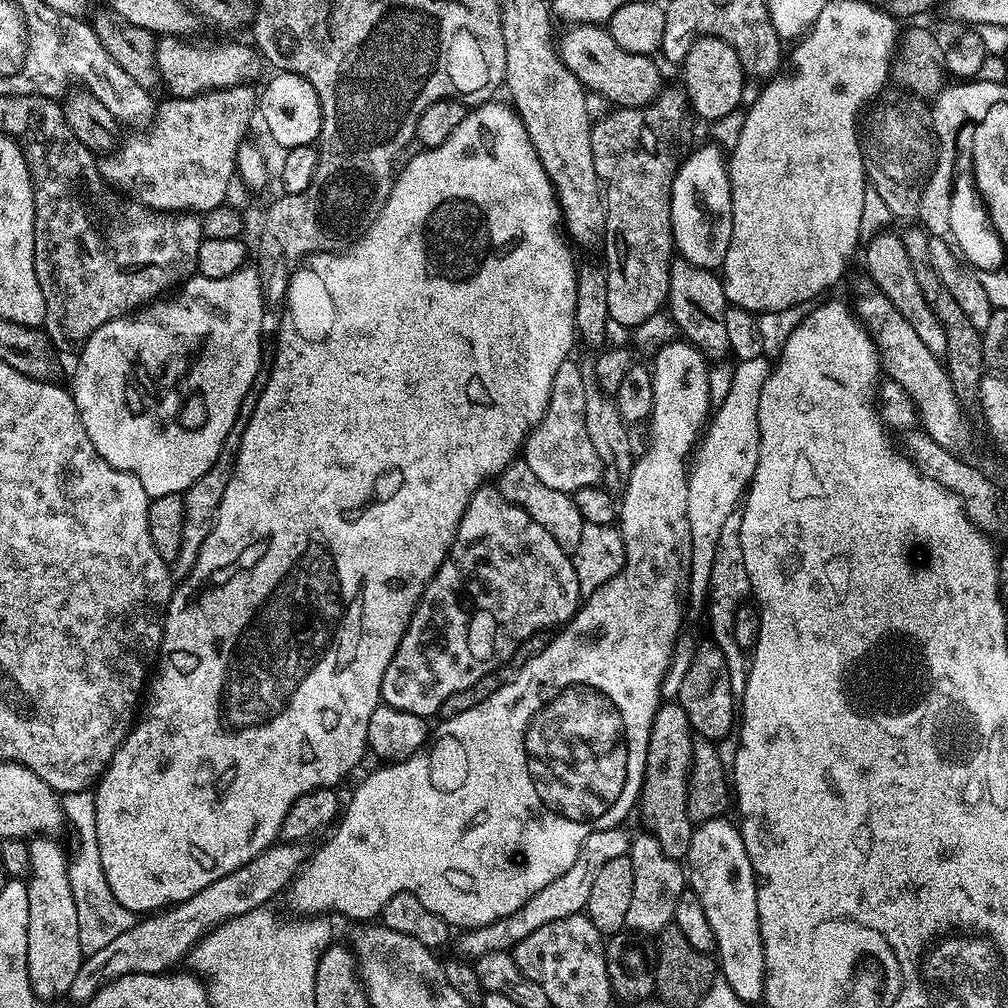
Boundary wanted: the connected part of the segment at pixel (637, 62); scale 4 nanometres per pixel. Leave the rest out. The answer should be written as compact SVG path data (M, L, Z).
M582 24L567 30L558 44L560 56L589 93L601 92L616 108L645 108L660 95L660 68L652 56L622 50L604 26Z

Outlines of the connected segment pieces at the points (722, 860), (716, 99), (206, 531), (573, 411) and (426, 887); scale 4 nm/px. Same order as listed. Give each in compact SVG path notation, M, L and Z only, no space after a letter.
M721 818L707 820L693 827L690 850L686 857L686 884L696 895L698 902L702 902L702 910L706 910L710 930L714 930L719 975L746 1002L759 1001L764 994L764 943L760 937L756 875L752 869L750 854L746 854L742 834L735 823L731 824L728 818Z
M698 36L686 54L682 71L684 93L688 95L688 103L699 119L701 116L705 122L713 122L741 107L746 77L742 62L738 62L738 54L734 54L734 46L722 42L717 36Z
M249 394L244 399L244 405L240 407L240 417L234 422L230 434L226 434L226 442L222 442L222 450L218 454L214 466L210 466L210 470L206 470L206 474L202 474L202 478L198 478L198 482L191 484L182 493L184 498L182 546L178 558L174 561L174 568L177 573L180 571L180 574L187 574L191 570L202 550L202 542L206 542L206 538L210 538L210 530L214 530L218 506L222 506L222 494L226 494L226 486L230 486L230 478L236 471L236 455L240 449L240 439L246 430L254 405L256 405L256 396Z
M572 358L562 362L562 366L558 366L546 414L524 441L522 449L522 458L544 485L569 494L591 484L600 484L602 480L602 465L598 453L594 450L589 435L586 434L586 395L580 367L581 365L575 363L575 359Z
M683 338L669 339L655 349L654 356L656 356L656 364L651 365L652 385L654 386L654 406L650 417L652 442L644 453L640 452L635 457L629 478L622 488L624 500L622 496L618 504L618 527L620 536L624 540L624 564L618 570L618 574L614 574L614 578L610 578L598 590L587 593L586 599L577 608L575 616L557 631L560 632L557 636L553 635L549 639L548 645L539 654L530 658L530 662L526 662L526 666L518 669L513 680L505 679L500 688L480 705L473 706L470 710L463 710L462 713L456 713L448 719L441 719L438 723L440 725L437 728L435 725L431 729L428 743L419 748L411 758L385 763L377 772L370 773L357 786L352 801L349 804L347 801L346 807L339 817L340 829L329 838L326 844L321 846L313 857L311 855L307 859L300 875L294 881L296 900L300 904L305 904L309 908L307 910L309 913L332 914L328 912L336 911L356 920L352 922L372 922L383 913L386 902L390 902L390 898L394 898L394 894L406 891L414 898L418 898L418 902L422 902L422 906L426 906L426 910L430 910L430 914L442 918L453 929L467 930L486 926L490 922L498 922L498 918L506 918L506 914L514 914L514 910L518 910L518 906L526 906L526 902L530 902L530 898L534 898L534 894L538 894L538 890L550 886L550 882L554 882L554 878L566 874L566 870L570 870L570 866L574 866L574 858L578 858L578 850L582 850L582 842L586 838L590 838L590 834L623 825L628 811L631 808L633 811L637 807L640 788L620 790L622 782L624 782L624 762L614 762L614 754L610 754L608 760L606 760L608 754L598 754L598 758L594 758L594 762L584 762L582 766L576 766L572 756L568 756L564 748L554 748L554 744L544 744L544 738L542 738L542 742L536 742L536 736L532 736L532 734L538 734L538 732L526 732L524 724L530 718L534 718L534 714L540 714L536 708L550 708L550 702L552 702L550 696L554 692L560 694L560 698L562 698L562 694L570 696L572 688L576 688L576 686L582 688L582 682L586 682L592 690L598 690L602 698L606 698L606 690L610 690L614 700L620 700L620 704L632 706L632 708L628 708L628 712L634 710L634 704L640 704L640 714L642 714L640 722L646 720L652 724L654 714L662 703L660 683L672 660L676 638L682 631L680 623L684 620L684 608L680 603L684 600L684 588L689 587L691 570L691 532L690 521L687 517L689 469L686 466L684 468L684 458L689 453L691 455L697 445L698 434L696 436L696 431L701 431L709 415L708 404L710 405L711 396L708 386L709 361L687 340Z

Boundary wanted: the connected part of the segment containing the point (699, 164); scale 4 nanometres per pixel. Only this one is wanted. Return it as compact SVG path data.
M712 142L706 144L705 148L697 147L689 151L672 183L672 205L670 206L672 242L675 251L694 266L720 270L724 266L726 250L730 250L732 237L732 191L728 181L725 153Z

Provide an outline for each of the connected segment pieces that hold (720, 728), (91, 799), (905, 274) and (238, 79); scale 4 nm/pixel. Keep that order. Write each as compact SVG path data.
M700 642L690 662L690 670L687 671L678 690L676 700L686 710L686 718L690 722L693 733L696 736L705 736L713 742L720 742L723 736L733 735L734 711L732 708L730 670L723 652L713 642Z
M91 789L65 793L61 797L61 808L67 823L74 826L80 840L76 854L69 857L68 881L74 906L78 915L78 940L85 956L102 950L107 943L114 942L118 935L126 933L136 924L137 913L122 905L110 890L106 874L102 869L102 858L97 842L96 796Z
M894 232L879 234L865 245L865 250L866 266L875 282L873 285L890 298L890 302L893 302L898 312L910 322L910 326L917 331L918 338L921 338L922 342L929 347L931 353L936 355L945 353L946 333L916 283L916 275L910 266L906 248L904 248L899 235Z
M161 36L156 41L156 69L160 75L160 84L163 87L168 87L167 95L172 98L179 98L185 100L191 96L200 96L203 92L211 92L217 88L234 88L247 85L249 82L256 82L260 76L260 64L262 65L262 57L255 47L252 48L248 44L192 44L196 42L189 42L187 39L178 36Z

